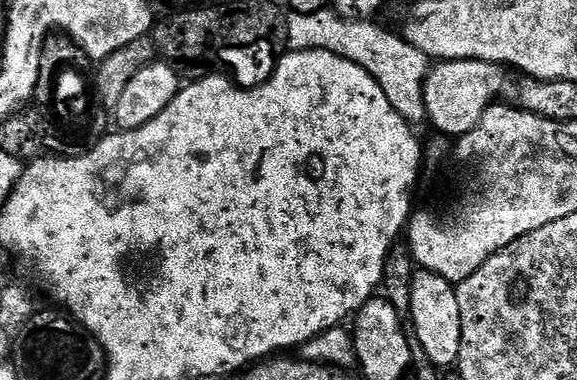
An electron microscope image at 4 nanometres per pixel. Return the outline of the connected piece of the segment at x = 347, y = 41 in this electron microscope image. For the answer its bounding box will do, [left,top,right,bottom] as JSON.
[334,20,432,126]

